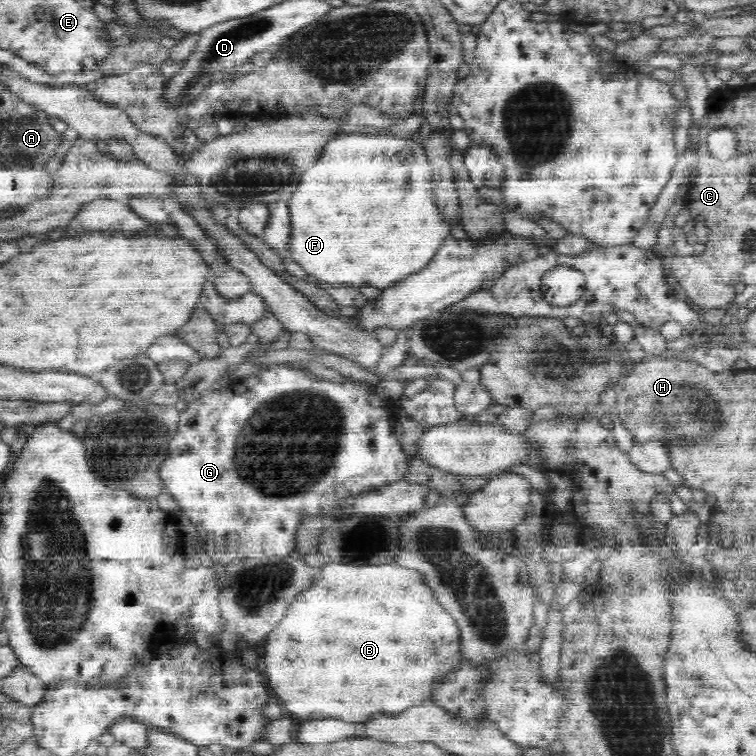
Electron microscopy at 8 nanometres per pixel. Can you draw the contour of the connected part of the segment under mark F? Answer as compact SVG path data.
M364 132L341 134L330 140L327 144L323 155L318 162L311 166L302 175L302 184L298 186L296 194L290 200L290 217L292 218L292 260L299 265L304 266L308 275L316 276L321 282L329 283L332 286L352 286L374 287L384 290L388 287L394 287L406 280L409 276L420 272L426 268L442 244L451 236L451 222L446 217L445 212L438 208L434 191L433 191L433 174L429 165L428 157L424 152L421 144L412 141L410 138L405 139L395 134L376 135Z

